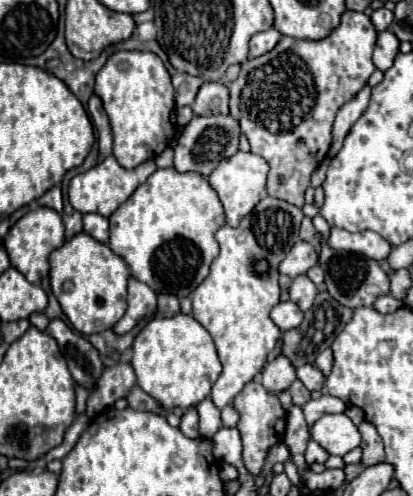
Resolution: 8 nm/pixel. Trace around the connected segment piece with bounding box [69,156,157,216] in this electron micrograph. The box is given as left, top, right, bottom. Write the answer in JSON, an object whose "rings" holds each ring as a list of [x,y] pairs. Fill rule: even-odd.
{"rings":[[[107,156],[103,162],[99,162],[97,166],[89,168],[83,174],[77,174],[71,180],[71,184],[69,184],[69,200],[71,200],[71,206],[75,210],[79,210],[81,214],[97,212],[101,216],[111,216],[137,190],[137,186],[143,184],[155,170],[157,170],[155,160],[147,160],[147,162],[139,164],[133,170],[125,170],[123,166],[119,166],[119,162],[115,160],[115,156]]]}

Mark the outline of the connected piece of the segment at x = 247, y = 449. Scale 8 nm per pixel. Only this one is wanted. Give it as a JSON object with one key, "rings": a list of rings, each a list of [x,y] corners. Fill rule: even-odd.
{"rings":[[[249,382],[233,400],[235,410],[239,412],[239,422],[237,430],[241,432],[243,440],[243,464],[249,470],[249,474],[259,476],[263,472],[263,464],[267,458],[267,452],[271,446],[283,442],[285,434],[285,422],[287,422],[287,412],[283,410],[279,398],[263,388],[261,382]]]}

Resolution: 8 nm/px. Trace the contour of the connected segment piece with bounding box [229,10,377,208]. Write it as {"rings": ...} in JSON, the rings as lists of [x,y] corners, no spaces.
{"rings":[[[345,10],[341,24],[321,40],[297,40],[283,36],[273,50],[241,64],[237,80],[229,84],[231,116],[239,120],[243,134],[251,144],[251,152],[259,154],[269,164],[267,194],[295,206],[303,206],[309,178],[331,146],[331,128],[337,110],[349,102],[369,80],[375,66],[371,54],[377,42],[377,30],[363,12]]]}

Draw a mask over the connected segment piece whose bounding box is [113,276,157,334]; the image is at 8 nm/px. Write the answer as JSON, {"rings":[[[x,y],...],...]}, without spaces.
{"rings":[[[133,276],[129,278],[129,294],[127,294],[127,312],[125,316],[113,326],[113,330],[117,334],[125,334],[129,332],[139,320],[151,318],[157,310],[157,294],[155,290],[151,290],[151,286],[135,280]]]}

